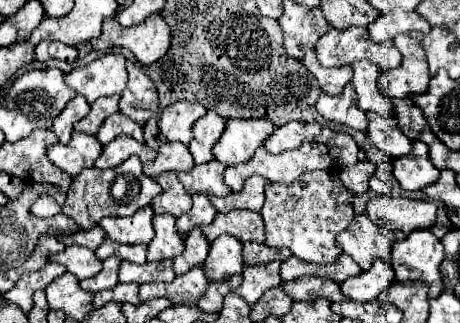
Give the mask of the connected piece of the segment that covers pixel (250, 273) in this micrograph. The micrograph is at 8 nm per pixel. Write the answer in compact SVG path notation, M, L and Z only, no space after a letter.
M277 261L259 265L259 267L245 265L245 269L243 269L243 283L235 289L235 293L239 297L243 297L249 305L257 303L267 289L273 289L273 287L281 285L279 267L281 267L281 263L277 263Z

